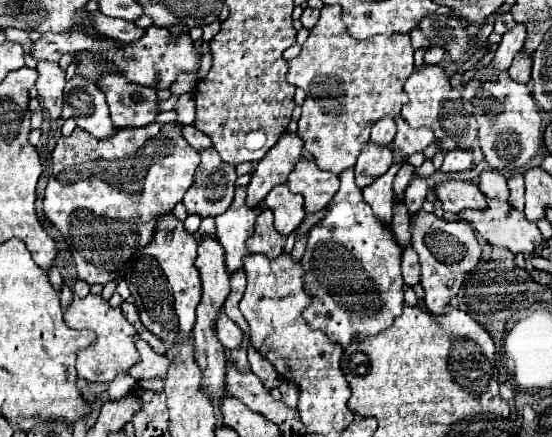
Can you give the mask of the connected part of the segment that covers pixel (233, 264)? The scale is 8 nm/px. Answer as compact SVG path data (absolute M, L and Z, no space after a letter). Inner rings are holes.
M237 186L235 198L233 198L229 210L215 216L217 240L221 242L221 246L225 250L227 272L239 270L243 266L241 264L243 256L251 254L245 246L245 238L249 238L253 234L253 222L259 212L261 212L261 206L247 208L245 186Z

